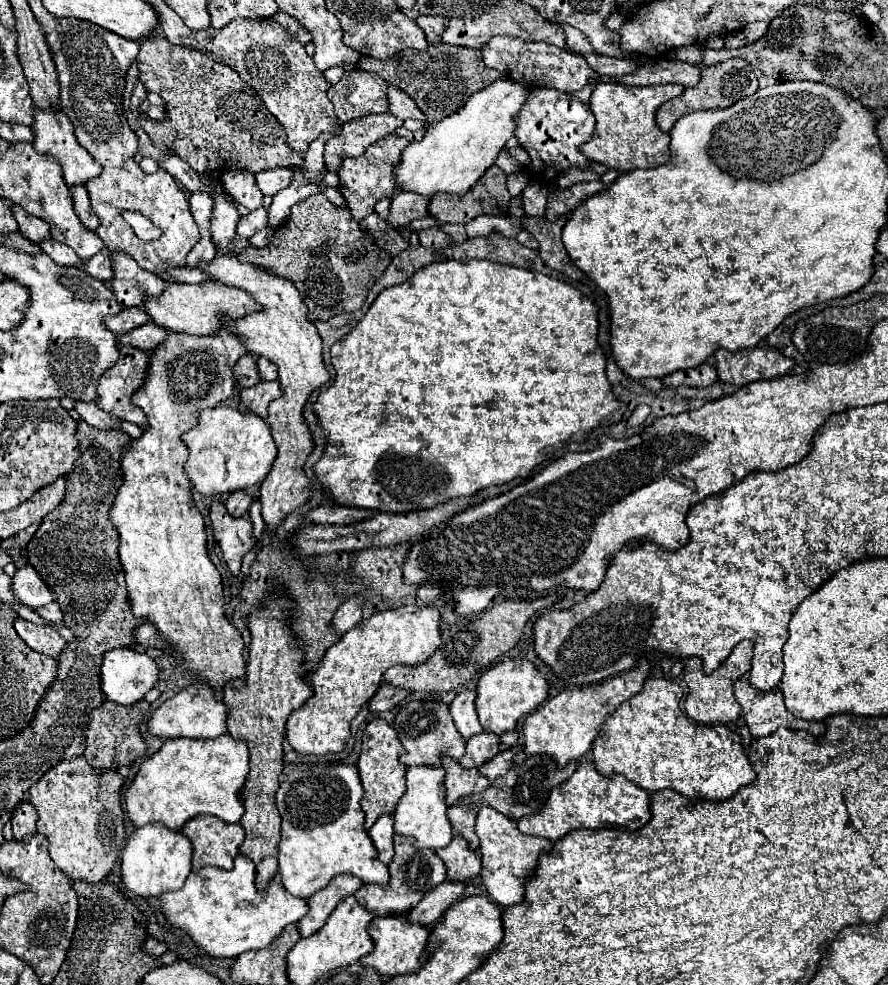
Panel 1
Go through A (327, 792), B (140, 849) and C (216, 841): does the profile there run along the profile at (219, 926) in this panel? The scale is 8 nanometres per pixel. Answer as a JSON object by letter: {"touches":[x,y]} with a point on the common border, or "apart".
{"A":{"touches":[289,891]},"B":{"touches":[179,888]},"C":{"touches":[217,866]}}

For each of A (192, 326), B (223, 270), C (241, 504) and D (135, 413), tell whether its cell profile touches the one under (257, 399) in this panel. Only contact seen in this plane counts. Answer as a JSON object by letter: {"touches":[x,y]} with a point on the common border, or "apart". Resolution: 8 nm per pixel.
{"A":"apart","B":{"touches":[275,399]},"C":"apart","D":"apart"}

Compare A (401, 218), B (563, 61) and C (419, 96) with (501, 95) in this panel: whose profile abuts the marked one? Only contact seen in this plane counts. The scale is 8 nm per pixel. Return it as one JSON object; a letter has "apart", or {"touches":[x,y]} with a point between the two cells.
{"A":{"touches":[415,191]},"B":{"touches":[521,79]},"C":{"touches":[467,100]}}

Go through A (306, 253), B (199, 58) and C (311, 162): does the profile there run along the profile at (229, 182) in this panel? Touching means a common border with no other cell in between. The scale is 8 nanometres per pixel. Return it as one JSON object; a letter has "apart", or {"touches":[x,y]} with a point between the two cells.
{"A":"apart","B":{"touches":[241,169]},"C":"apart"}

